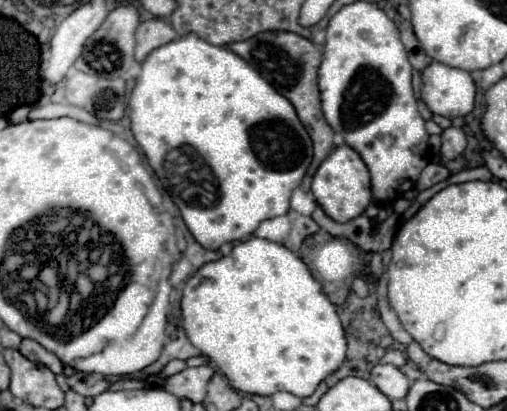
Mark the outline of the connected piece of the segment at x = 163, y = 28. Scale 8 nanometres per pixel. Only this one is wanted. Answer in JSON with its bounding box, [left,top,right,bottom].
[136,19,178,63]

